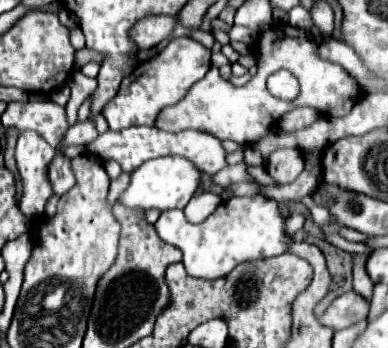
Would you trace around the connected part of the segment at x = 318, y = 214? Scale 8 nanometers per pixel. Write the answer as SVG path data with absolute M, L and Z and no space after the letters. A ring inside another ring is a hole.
M311 196L303 197L297 202L307 206L308 210L311 212L312 219L319 225L325 225L334 220L336 221L326 208L316 205Z

